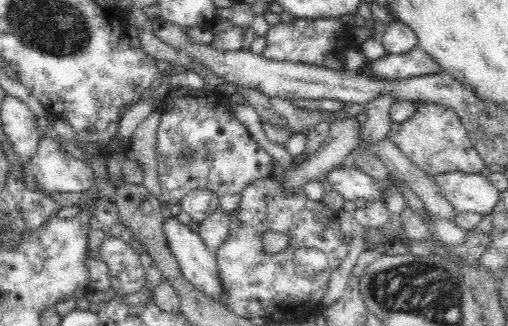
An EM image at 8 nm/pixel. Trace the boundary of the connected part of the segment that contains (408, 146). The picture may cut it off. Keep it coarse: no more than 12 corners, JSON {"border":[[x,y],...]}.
{"border":[[417,101],[392,141],[430,176],[486,167],[457,114]]}

